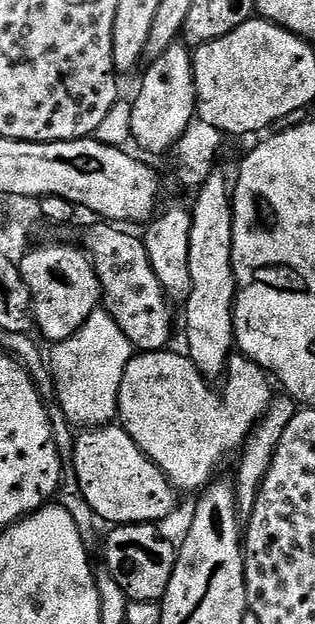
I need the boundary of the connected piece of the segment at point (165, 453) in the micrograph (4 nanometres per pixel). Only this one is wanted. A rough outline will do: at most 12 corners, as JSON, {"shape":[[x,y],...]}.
{"shape":[[182,351],[132,355],[117,420],[180,493],[238,453],[273,398],[235,354],[219,397]]}

